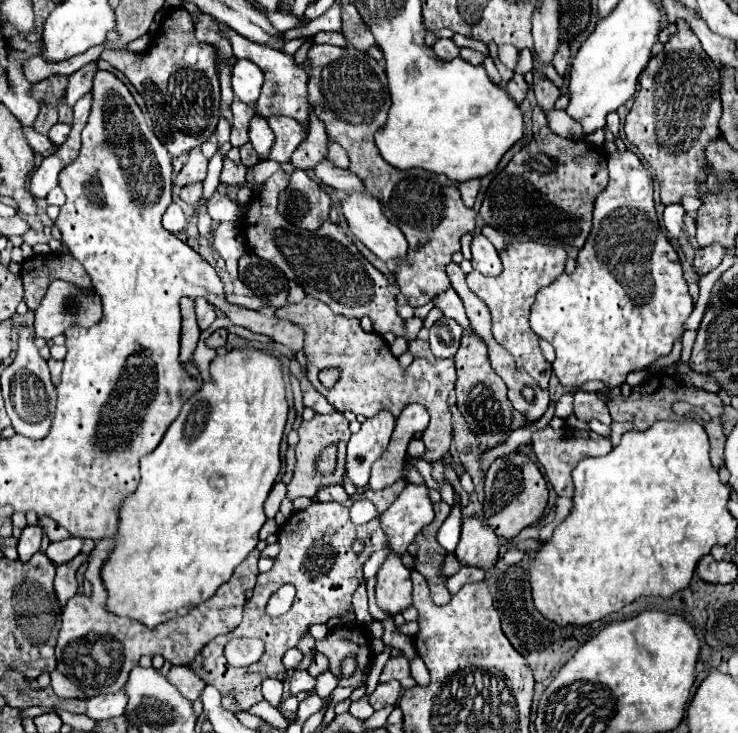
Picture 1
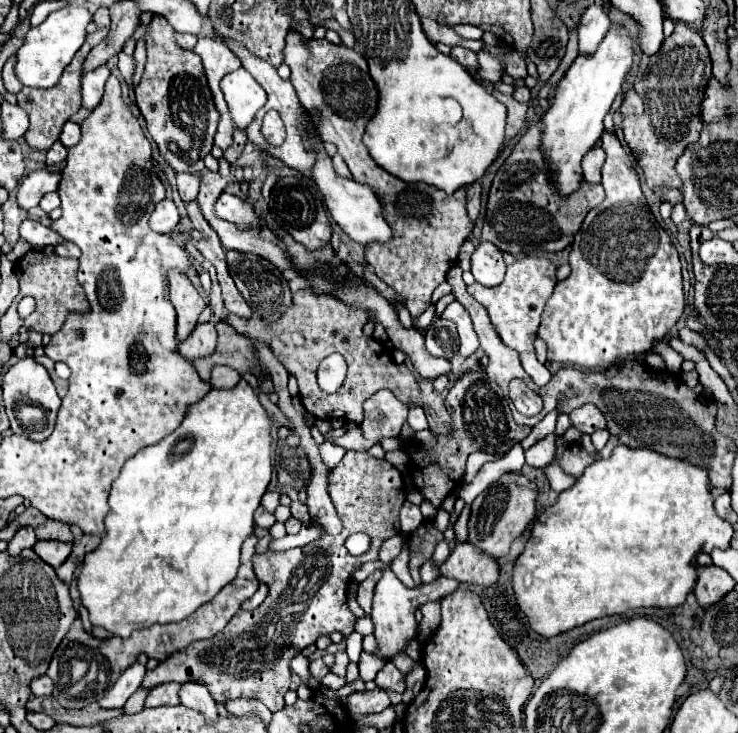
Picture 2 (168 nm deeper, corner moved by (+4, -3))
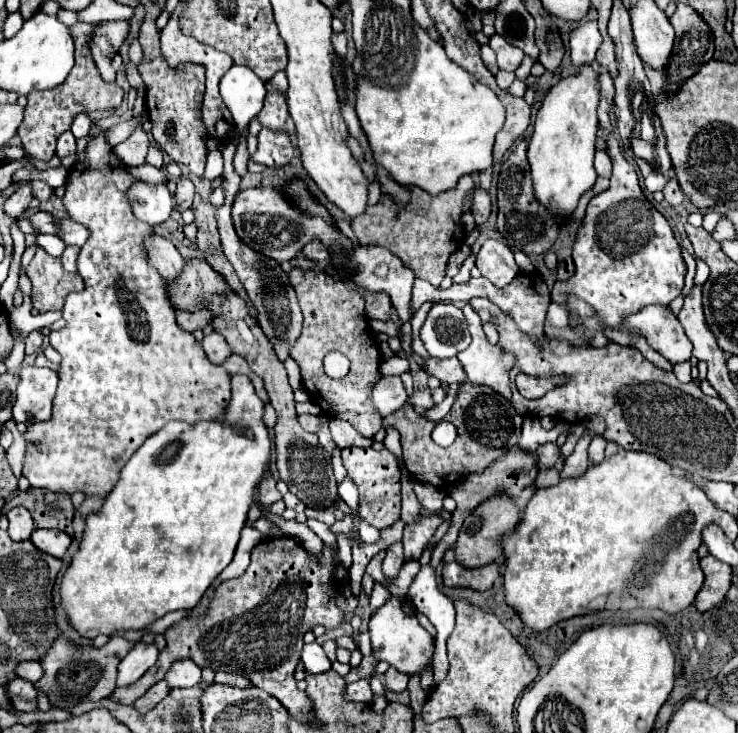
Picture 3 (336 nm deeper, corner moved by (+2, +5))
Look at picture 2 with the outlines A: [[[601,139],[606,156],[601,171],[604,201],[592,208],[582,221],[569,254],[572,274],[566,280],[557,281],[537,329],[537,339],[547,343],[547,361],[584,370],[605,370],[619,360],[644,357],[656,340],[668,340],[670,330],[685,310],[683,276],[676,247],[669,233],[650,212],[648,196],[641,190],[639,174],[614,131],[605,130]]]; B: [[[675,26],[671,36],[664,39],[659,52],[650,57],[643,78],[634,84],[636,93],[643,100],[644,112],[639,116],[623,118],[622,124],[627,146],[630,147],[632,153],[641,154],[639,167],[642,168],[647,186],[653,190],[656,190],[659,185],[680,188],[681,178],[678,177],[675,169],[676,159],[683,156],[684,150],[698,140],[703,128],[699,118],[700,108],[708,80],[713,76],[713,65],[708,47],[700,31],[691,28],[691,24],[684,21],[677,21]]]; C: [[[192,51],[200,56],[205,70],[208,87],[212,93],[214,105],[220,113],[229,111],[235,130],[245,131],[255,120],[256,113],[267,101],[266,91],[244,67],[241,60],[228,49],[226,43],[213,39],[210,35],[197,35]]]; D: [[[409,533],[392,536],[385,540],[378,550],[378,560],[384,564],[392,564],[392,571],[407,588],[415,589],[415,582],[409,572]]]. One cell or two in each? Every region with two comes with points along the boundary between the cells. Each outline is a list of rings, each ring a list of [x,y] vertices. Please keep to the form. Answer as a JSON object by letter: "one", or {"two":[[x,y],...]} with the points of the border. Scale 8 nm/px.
{"A":"one","B":"one","C":{"two":[[241,67],[238,66],[230,71],[219,84],[227,110]]},"D":{"two":[[401,535],[401,550],[391,563]]}}

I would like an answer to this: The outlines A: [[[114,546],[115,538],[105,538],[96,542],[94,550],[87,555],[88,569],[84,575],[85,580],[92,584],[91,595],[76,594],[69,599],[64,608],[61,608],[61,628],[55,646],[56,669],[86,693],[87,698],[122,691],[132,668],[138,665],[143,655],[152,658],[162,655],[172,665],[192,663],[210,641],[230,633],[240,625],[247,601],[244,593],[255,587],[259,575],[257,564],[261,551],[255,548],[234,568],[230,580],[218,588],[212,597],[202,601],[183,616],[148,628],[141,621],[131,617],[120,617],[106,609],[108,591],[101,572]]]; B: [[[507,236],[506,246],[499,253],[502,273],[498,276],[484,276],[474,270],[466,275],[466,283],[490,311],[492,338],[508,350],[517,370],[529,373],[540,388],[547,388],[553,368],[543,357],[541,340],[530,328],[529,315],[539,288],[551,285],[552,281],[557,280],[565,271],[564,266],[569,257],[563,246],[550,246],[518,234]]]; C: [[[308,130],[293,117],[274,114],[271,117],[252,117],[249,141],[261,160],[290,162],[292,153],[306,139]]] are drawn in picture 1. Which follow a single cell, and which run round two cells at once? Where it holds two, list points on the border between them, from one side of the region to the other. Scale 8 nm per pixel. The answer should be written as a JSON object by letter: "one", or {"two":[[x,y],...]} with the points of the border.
{"A":"one","B":"one","C":{"two":[[267,118],[267,124],[274,137],[268,152],[269,158]]}}

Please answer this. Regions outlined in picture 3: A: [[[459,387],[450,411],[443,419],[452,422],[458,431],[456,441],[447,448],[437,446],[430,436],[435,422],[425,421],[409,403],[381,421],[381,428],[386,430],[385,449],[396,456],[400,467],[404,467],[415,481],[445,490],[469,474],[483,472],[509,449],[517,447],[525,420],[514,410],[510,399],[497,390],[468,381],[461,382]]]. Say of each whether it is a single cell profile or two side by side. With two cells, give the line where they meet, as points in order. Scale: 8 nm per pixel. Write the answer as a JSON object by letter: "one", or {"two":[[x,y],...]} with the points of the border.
{"A":{"two":[[384,428],[390,425],[399,433],[404,466]]}}

